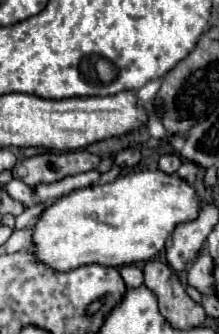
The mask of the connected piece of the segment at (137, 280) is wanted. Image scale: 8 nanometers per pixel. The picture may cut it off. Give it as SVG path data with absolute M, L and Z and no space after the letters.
M122 266L120 274L122 274L128 288L138 288L144 284L144 274L138 266Z

